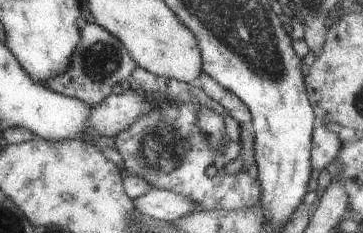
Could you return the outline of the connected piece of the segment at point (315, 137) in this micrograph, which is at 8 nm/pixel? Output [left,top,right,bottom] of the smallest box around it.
[311,122,343,170]

